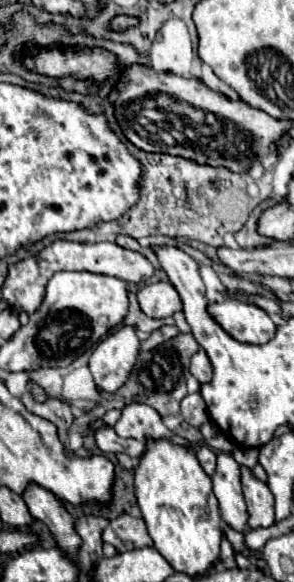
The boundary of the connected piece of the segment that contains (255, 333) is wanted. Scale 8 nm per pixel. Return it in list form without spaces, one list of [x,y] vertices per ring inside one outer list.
[[[237,298],[209,304],[209,316],[235,340],[245,344],[265,344],[275,334],[275,324],[265,310]]]

